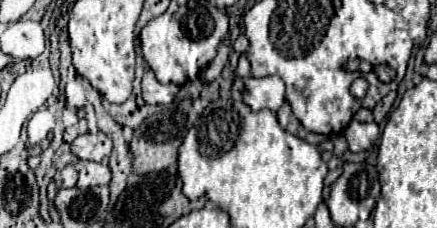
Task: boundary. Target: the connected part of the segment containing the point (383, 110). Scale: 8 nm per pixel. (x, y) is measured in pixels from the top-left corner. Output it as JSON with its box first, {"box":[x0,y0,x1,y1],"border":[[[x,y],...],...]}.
{"box":[373,91,397,125],"border":[[[391,91],[391,93],[387,93],[387,95],[375,105],[375,109],[373,109],[373,119],[375,119],[377,125],[381,125],[381,123],[387,119],[387,115],[389,115],[393,103],[395,103],[395,97],[397,97],[397,91]]]}

